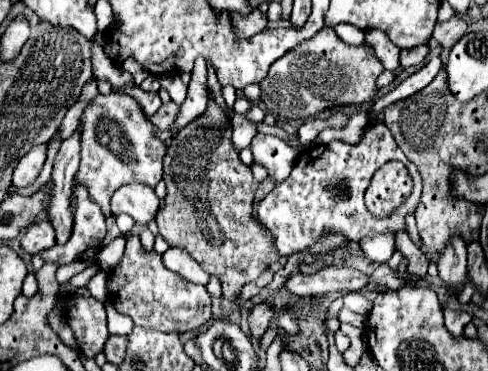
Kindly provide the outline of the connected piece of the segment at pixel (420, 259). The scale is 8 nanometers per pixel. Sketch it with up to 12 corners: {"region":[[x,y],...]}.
{"region":[[406,232],[396,234],[395,245],[408,259],[409,272],[427,274],[427,256]]}

